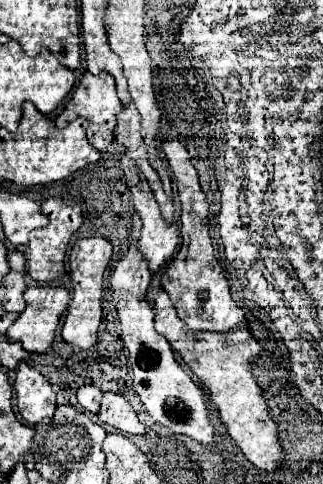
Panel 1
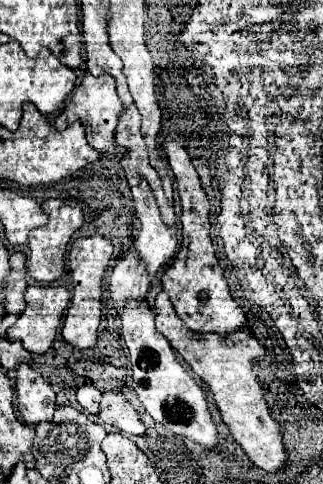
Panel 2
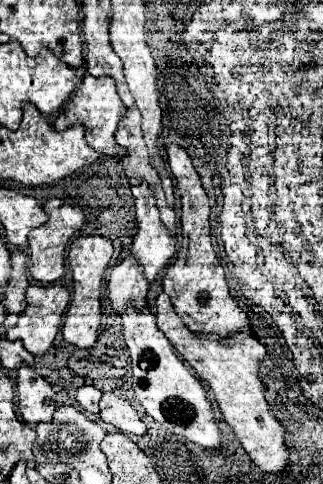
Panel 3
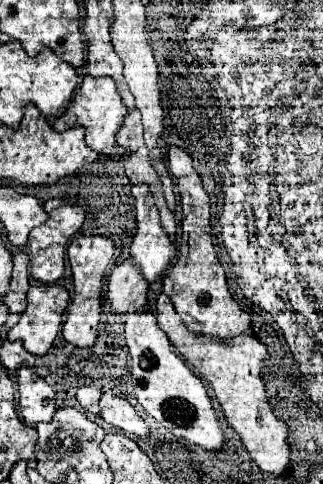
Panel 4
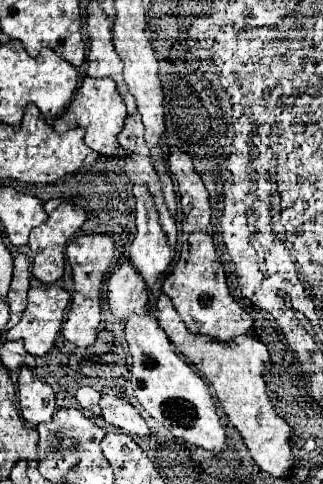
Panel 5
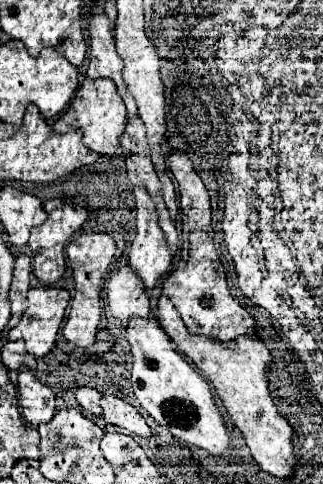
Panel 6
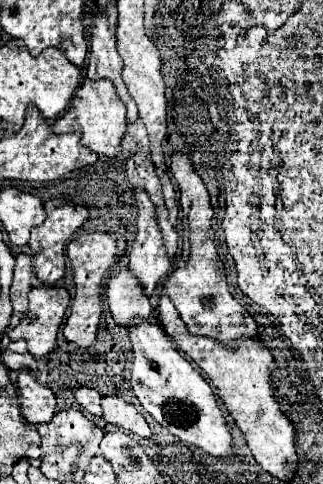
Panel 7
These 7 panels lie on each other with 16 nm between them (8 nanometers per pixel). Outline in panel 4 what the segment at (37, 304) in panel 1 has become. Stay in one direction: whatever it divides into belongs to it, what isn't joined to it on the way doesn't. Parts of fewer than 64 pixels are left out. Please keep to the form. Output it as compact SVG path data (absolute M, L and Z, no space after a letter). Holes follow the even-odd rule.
M34 286L28 290L28 308L20 316L20 322L8 330L8 340L22 340L24 348L34 356L44 356L60 330L64 310L70 302L70 294L62 286Z

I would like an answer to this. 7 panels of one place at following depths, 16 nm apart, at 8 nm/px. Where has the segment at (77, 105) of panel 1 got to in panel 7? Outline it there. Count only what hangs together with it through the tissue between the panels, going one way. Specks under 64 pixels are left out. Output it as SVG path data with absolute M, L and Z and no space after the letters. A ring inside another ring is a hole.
M84 80L84 84L78 88L78 92L72 96L70 106L62 118L56 120L52 126L56 134L66 132L78 132L82 134L82 142L96 154L106 158L130 158L130 152L122 148L122 138L126 134L126 108L118 100L112 82L110 80Z

